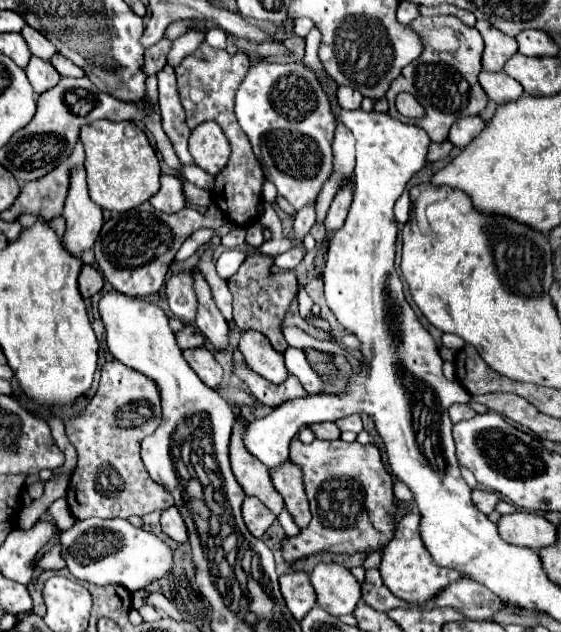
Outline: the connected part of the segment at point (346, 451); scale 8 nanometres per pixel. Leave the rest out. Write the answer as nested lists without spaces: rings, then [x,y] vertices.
[[[295,438],[291,442],[289,458],[303,470],[313,520],[299,536],[283,540],[283,558],[287,562],[295,562],[317,552],[375,552],[391,540],[391,514],[395,512],[393,480],[377,446],[363,446],[359,442],[349,444],[343,440],[313,440],[311,444],[303,444]]]

